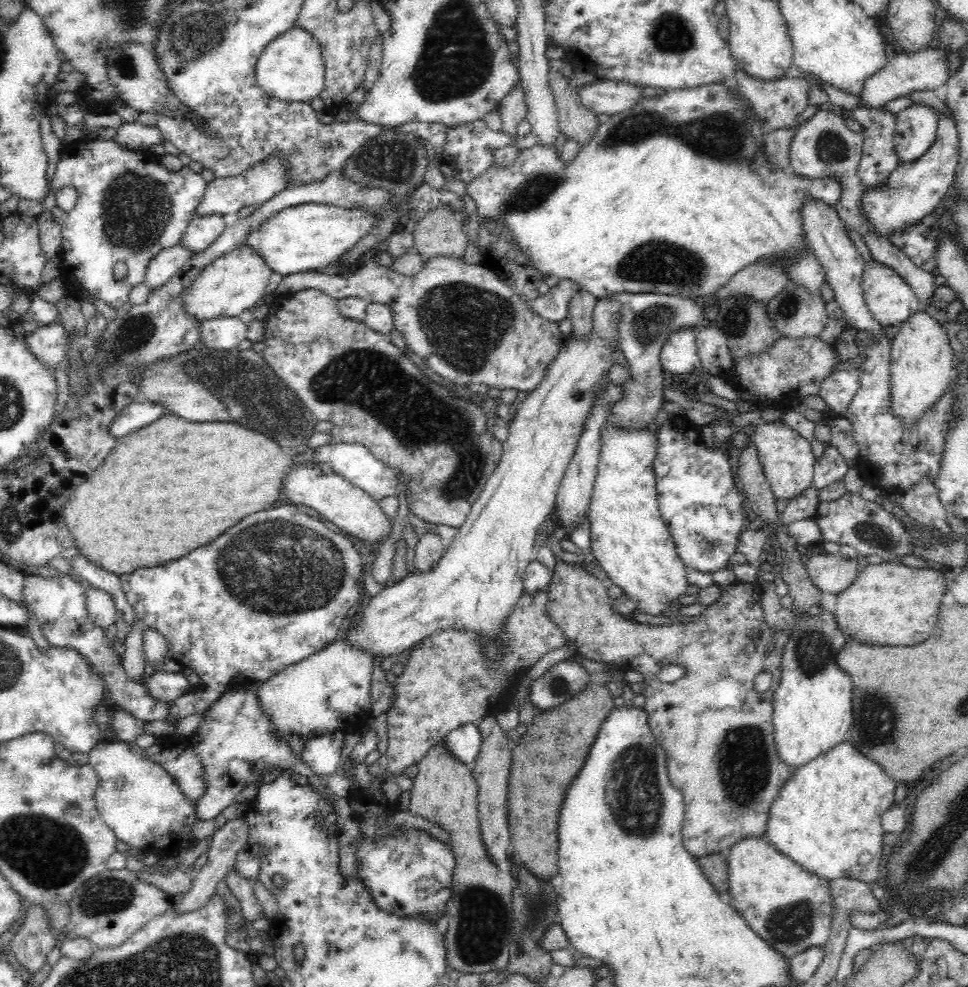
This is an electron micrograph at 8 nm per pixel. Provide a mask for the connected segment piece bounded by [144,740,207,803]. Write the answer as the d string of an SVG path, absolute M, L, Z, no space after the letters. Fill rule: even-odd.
M161 740L144 750L154 762L161 764L178 781L184 796L197 803L207 786L202 779L202 767L199 766L198 757L192 750L177 753L170 745L165 745Z

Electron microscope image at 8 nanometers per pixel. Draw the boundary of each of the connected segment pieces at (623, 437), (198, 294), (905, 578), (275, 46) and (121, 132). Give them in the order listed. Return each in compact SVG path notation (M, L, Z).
M605 423L601 430L601 445L597 475L587 511L591 530L589 551L606 573L607 583L619 586L624 595L634 600L634 610L652 616L681 614L680 610L684 605L679 599L688 594L686 588L690 584L686 566L677 553L669 525L659 511L654 474L654 459L658 456L660 448L658 437L648 429L622 431Z
M243 245L236 248L215 260L198 275L198 278L185 294L186 304L184 304L184 307L186 307L186 313L188 313L188 317L203 321L218 317L239 317L243 312L252 311L258 300L265 296L265 290L269 285L269 278L272 273L273 270L267 266L259 252L256 252L252 247Z
M898 562L864 563L856 580L836 599L833 614L838 628L866 644L910 646L928 640L938 622L938 608L949 580L929 566L914 568Z
M292 26L270 41L255 66L257 85L271 98L281 101L306 101L316 98L325 83L322 47L317 38L300 26Z
M136 121L122 122L115 129L112 140L116 141L120 147L131 151L147 149L152 144L160 144L163 141L158 127L149 127Z

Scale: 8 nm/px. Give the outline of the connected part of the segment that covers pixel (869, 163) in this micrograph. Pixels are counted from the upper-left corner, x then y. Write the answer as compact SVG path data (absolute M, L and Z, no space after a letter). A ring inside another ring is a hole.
M860 107L849 112L849 116L863 126L863 153L858 165L858 177L862 178L862 185L865 190L876 190L886 186L888 177L893 174L894 169L900 166L902 161L899 159L895 149L894 130L896 117L882 108Z

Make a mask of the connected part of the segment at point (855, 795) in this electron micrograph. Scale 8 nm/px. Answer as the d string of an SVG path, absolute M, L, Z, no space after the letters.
M841 742L817 759L793 771L793 777L784 784L778 798L770 807L766 834L769 844L790 858L798 866L828 882L840 877L857 879L867 864L860 863L860 855L868 852L882 854L884 836L881 816L894 803L894 791L897 784L890 776L882 772L878 764L862 756L854 746Z

